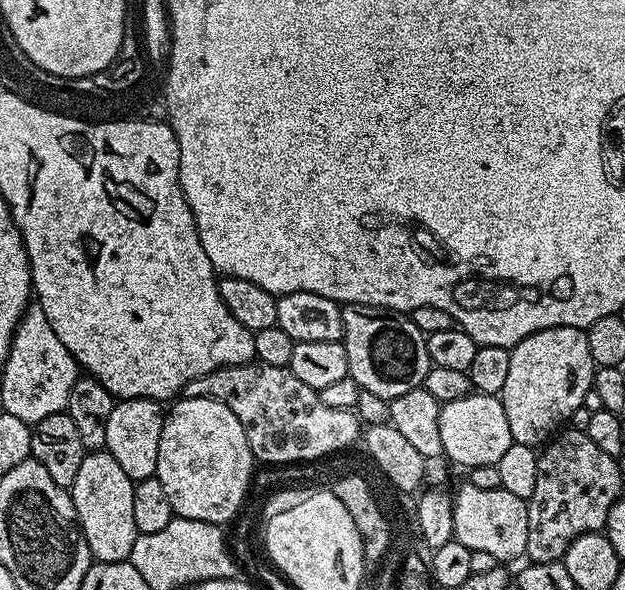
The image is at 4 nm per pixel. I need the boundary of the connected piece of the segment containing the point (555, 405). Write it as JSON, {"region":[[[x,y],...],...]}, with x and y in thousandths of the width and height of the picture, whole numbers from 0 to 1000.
{"region":[[[882,554],[843,568],[814,593],[814,600],[818,624],[811,634],[811,649],[805,649],[805,663],[798,668],[805,697],[811,697],[811,717],[818,722],[822,749],[859,758],[877,749],[909,715],[914,700],[933,686],[939,663],[949,658],[952,620],[941,588],[941,568],[938,559],[920,554]]]}

